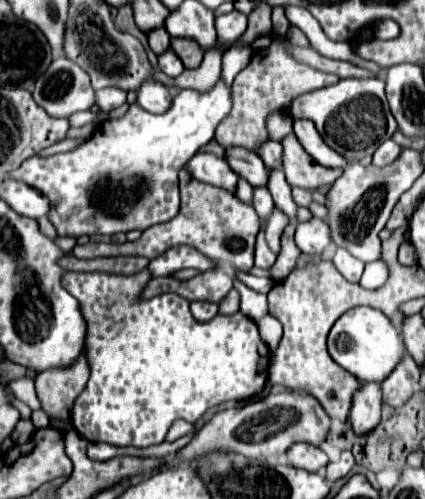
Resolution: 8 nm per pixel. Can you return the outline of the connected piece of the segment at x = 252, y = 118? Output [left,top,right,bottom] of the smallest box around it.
[215,43,339,151]

